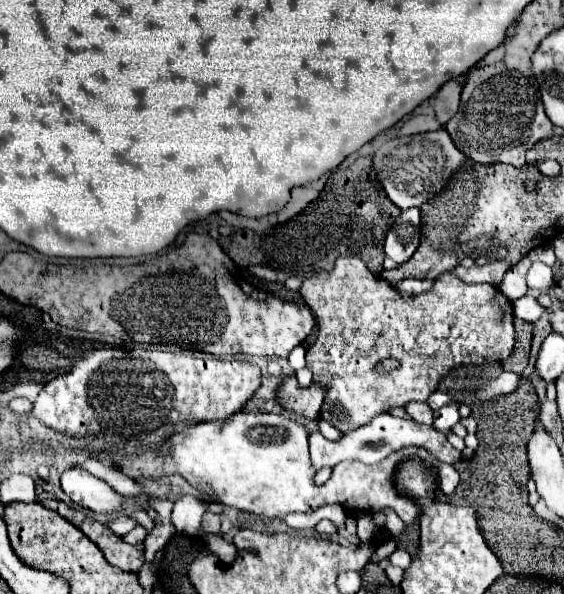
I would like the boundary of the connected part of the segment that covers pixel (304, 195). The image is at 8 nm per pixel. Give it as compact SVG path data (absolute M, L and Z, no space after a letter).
M309 184L309 186L303 186L303 188L301 186L293 188L289 204L283 210L279 210L277 214L271 214L269 216L271 222L285 222L285 220L293 218L295 214L299 214L301 208L305 208L313 198L317 198L317 194L319 194L319 188L315 184Z

